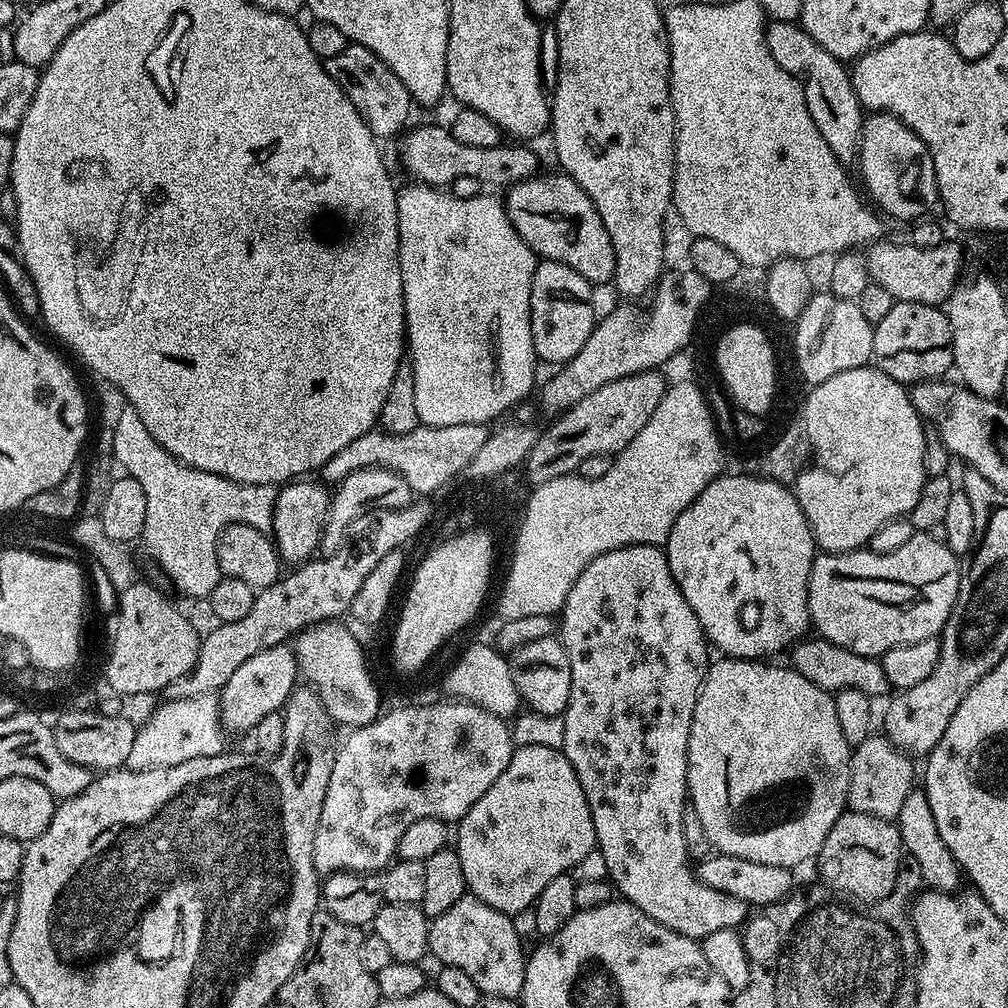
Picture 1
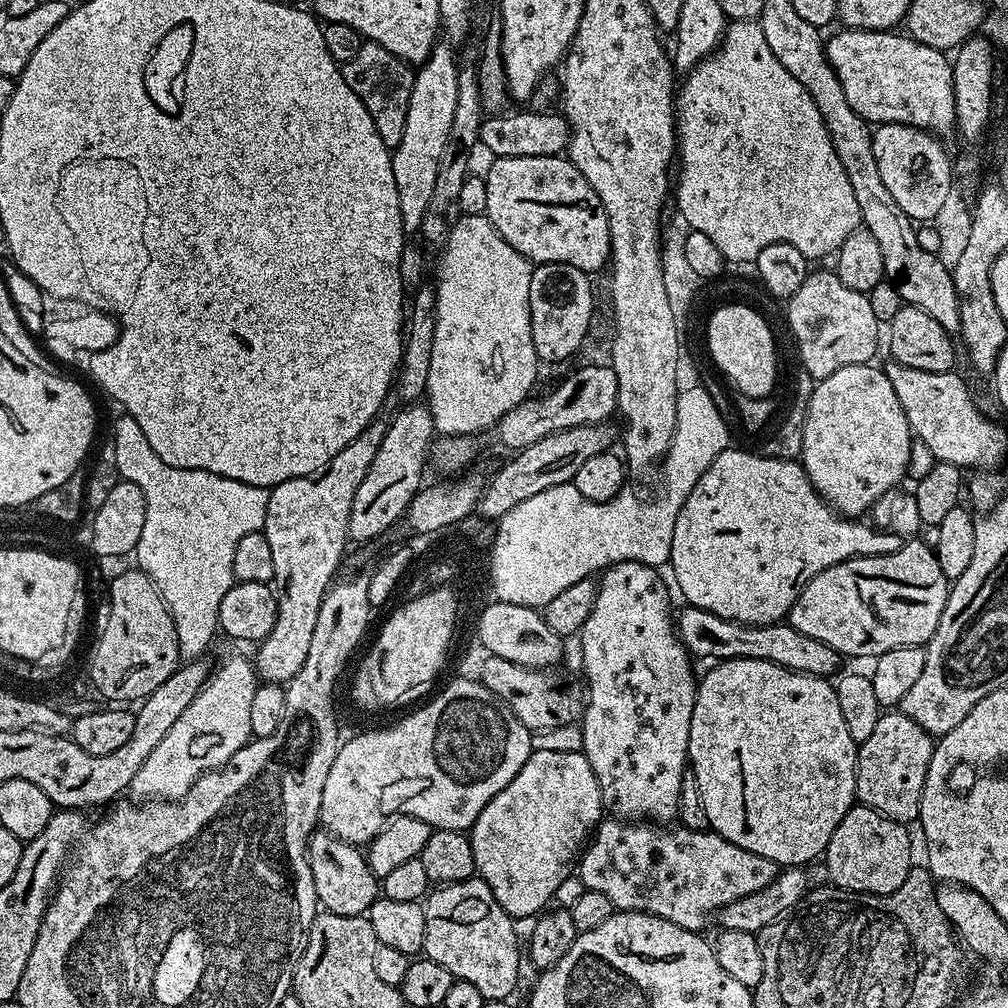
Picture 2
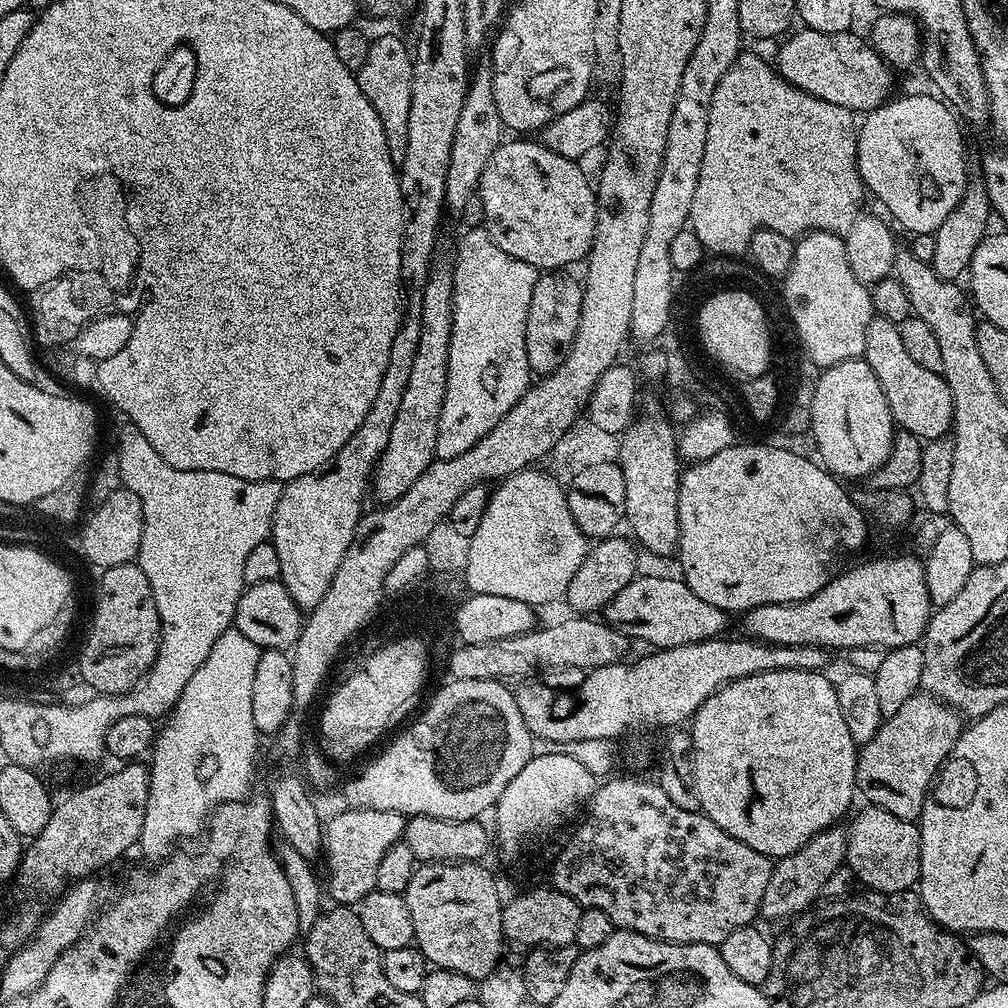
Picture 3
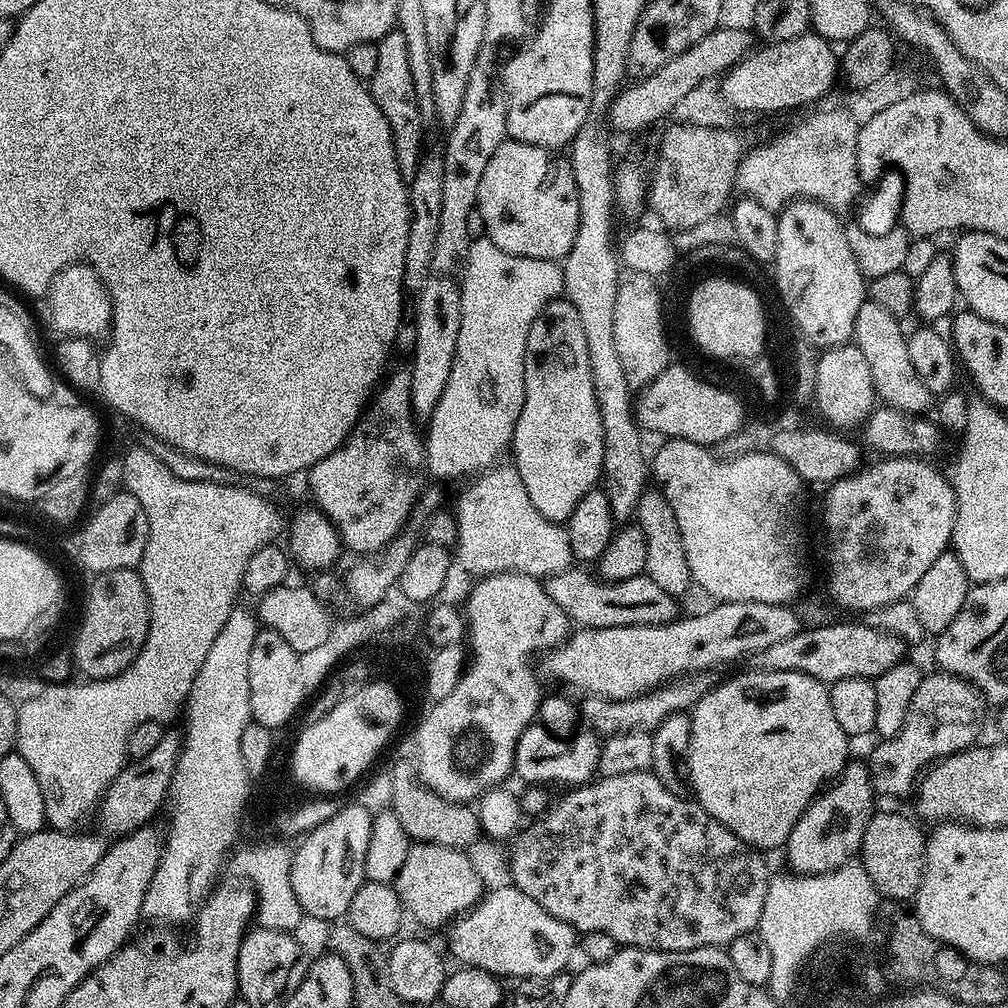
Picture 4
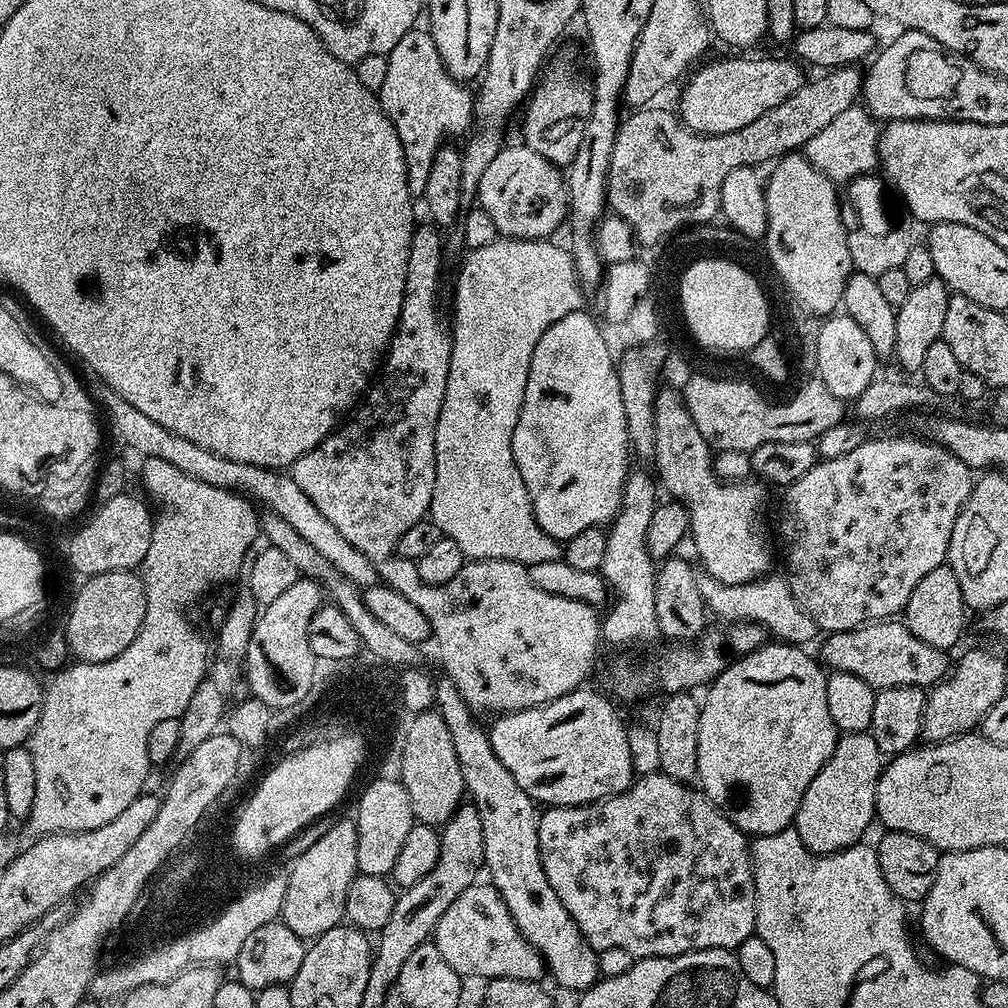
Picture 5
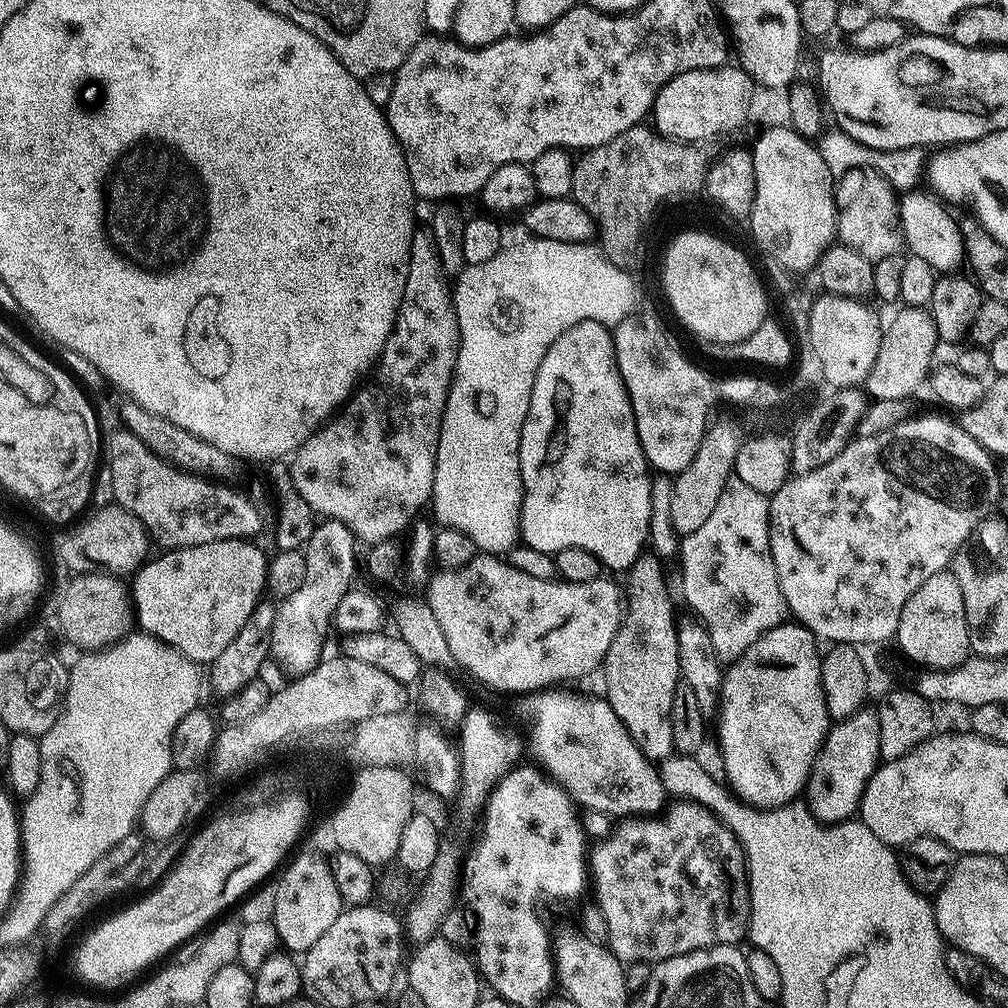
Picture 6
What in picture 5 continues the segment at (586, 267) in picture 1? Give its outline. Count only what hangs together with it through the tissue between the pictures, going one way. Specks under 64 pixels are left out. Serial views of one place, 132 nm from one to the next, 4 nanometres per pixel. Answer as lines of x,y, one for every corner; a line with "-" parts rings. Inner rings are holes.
523,142
501,148
498,158
486,166
476,191
479,207
490,214
497,233
509,240
546,240
555,237
568,211
566,176
542,154
530,150

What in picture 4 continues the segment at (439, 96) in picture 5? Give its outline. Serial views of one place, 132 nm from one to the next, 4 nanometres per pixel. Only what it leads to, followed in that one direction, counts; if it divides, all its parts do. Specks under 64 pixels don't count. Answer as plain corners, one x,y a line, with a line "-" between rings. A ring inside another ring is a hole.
398,30
386,33
378,41
378,63
374,70
374,78
370,82
370,91
374,102
378,102
378,110
386,114
386,122
390,122
390,134
394,138
394,154
398,158
398,170
405,182
410,182
420,165
420,107
414,94
414,82
410,78
410,61
406,55
406,38

